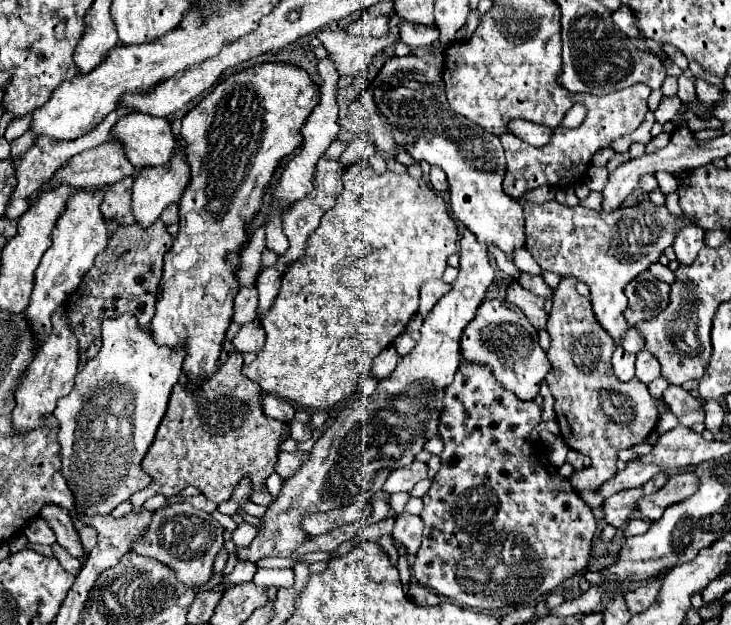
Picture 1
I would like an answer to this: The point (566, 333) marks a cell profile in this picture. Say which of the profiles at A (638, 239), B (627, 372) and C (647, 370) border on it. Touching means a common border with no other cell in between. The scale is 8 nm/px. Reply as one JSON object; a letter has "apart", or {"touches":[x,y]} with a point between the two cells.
{"A":{"touches":[599,322]},"B":{"touches":[613,369]},"C":{"touches":[640,380]}}

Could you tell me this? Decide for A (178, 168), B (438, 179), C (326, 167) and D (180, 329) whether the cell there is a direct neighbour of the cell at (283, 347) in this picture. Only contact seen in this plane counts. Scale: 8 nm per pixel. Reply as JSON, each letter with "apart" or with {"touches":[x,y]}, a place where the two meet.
{"A":"apart","B":{"touches":[431,185]},"C":{"touches":[319,224]},"D":"apart"}

